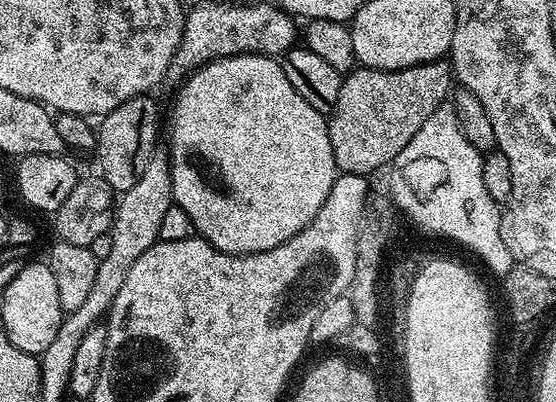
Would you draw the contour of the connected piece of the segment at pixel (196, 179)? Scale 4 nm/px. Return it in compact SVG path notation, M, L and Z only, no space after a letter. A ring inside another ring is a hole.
M237 54L236 56L223 56L220 60L214 60L208 64L196 68L186 80L182 81L179 97L175 100L175 109L171 112L171 148L169 147L169 159L171 162L171 199L189 218L193 218L193 226L196 233L208 240L217 250L221 250L230 256L248 256L258 252L268 252L293 238L325 206L325 198L329 198L329 190L333 190L333 182L337 175L335 159L333 158L333 146L329 142L329 130L327 129L328 117L322 112L313 110L297 90L293 90L293 82L285 78L285 70L282 63L274 56L262 56L261 54Z

